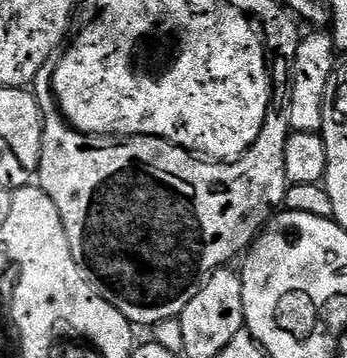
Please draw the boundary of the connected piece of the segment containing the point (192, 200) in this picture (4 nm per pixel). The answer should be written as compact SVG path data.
M272 68L270 70L272 82L274 82L273 96L269 103L269 111L265 115L265 123L261 135L253 143L253 147L244 157L230 163L208 163L200 159L196 154L188 153L186 149L175 145L172 141L166 141L160 137L125 137L122 139L100 139L86 133L79 133L63 118L63 113L56 105L54 96L50 92L38 94L39 110L43 112L43 142L41 143L41 159L37 184L40 189L57 203L57 211L61 211L61 223L65 227L65 235L69 239L69 247L73 251L73 259L77 259L77 267L87 277L87 282L125 319L131 321L132 326L147 325L153 327L162 321L173 321L179 314L185 311L185 307L197 295L199 286L203 284L205 275L210 275L216 269L226 266L234 259L235 253L246 254L254 245L256 237L263 232L269 218L283 205L289 184L285 171L285 147L293 132L291 128L291 71L290 68Z

